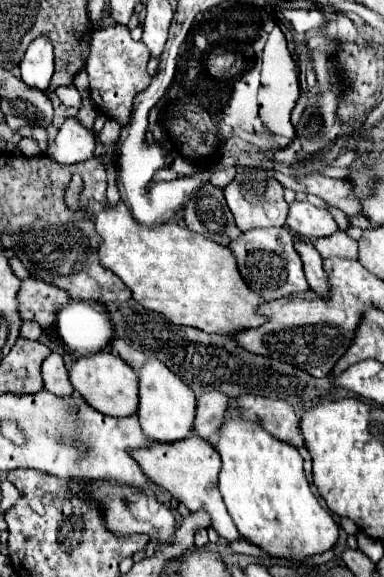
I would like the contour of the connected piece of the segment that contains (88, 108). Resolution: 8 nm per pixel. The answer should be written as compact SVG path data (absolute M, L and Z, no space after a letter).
M84 99L84 101L82 101L82 107L78 109L76 119L78 119L86 129L94 131L94 119L96 119L96 115L98 115L98 111L96 111L96 105L92 103L92 99Z

